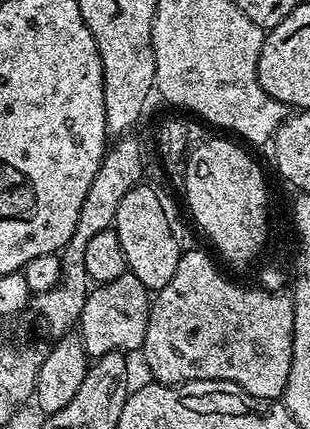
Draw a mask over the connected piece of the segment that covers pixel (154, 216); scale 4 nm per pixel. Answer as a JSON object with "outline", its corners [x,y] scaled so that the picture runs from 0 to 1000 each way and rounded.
{"outline":[[[445,431],[397,459],[384,478],[384,497],[371,497],[365,529],[384,552],[384,571],[397,571],[397,599],[413,632],[461,664],[484,683],[503,683],[565,646],[565,627],[577,627],[577,599],[590,583],[590,569],[571,559],[558,529],[545,522],[545,501],[532,494],[532,473],[506,457],[494,436]]]}

